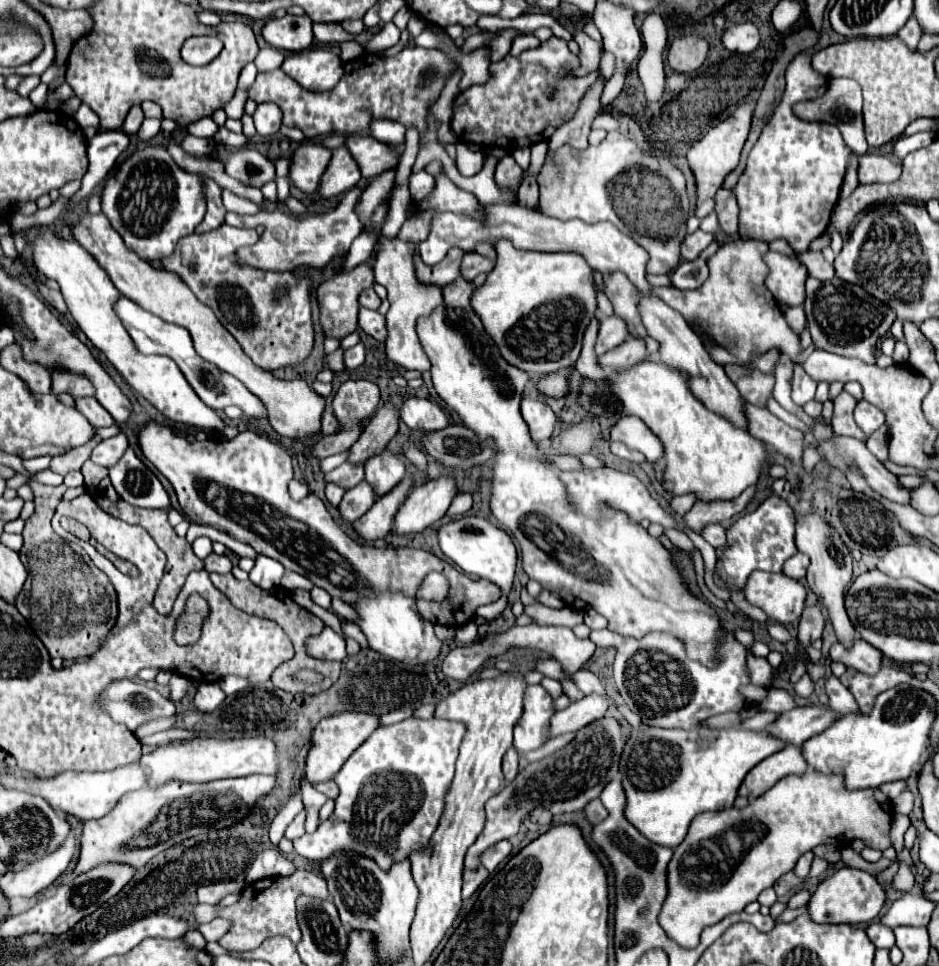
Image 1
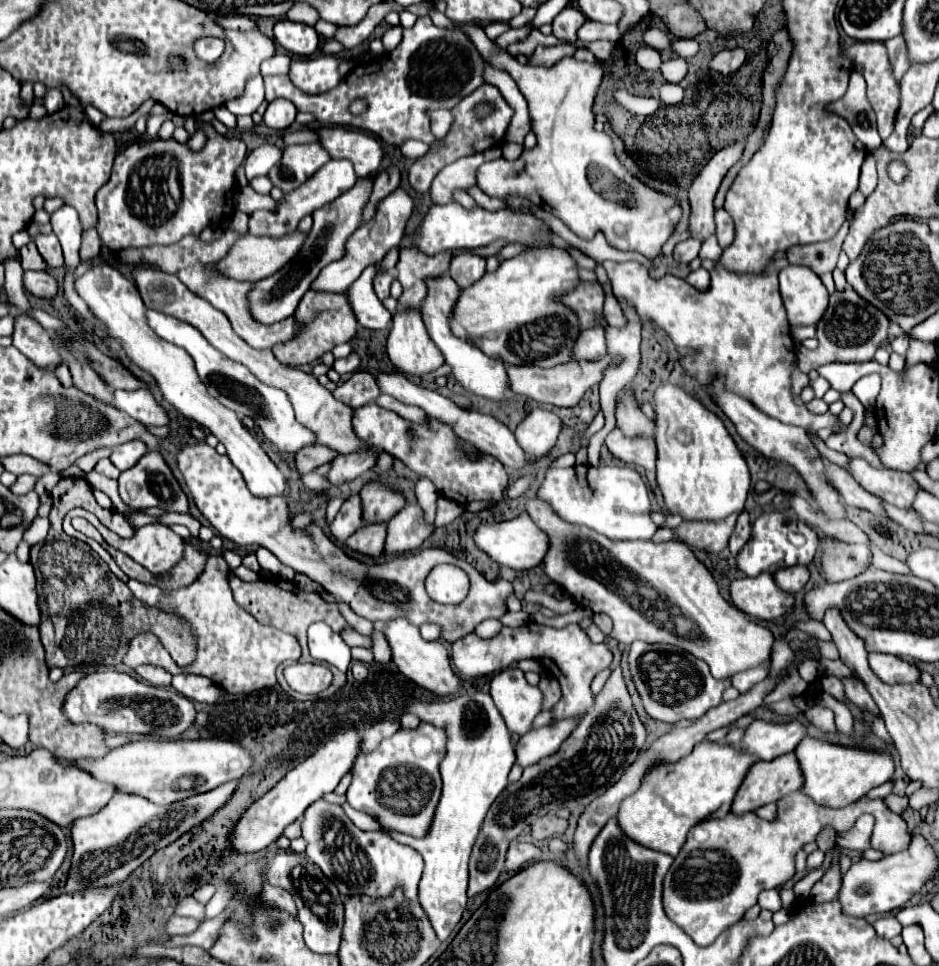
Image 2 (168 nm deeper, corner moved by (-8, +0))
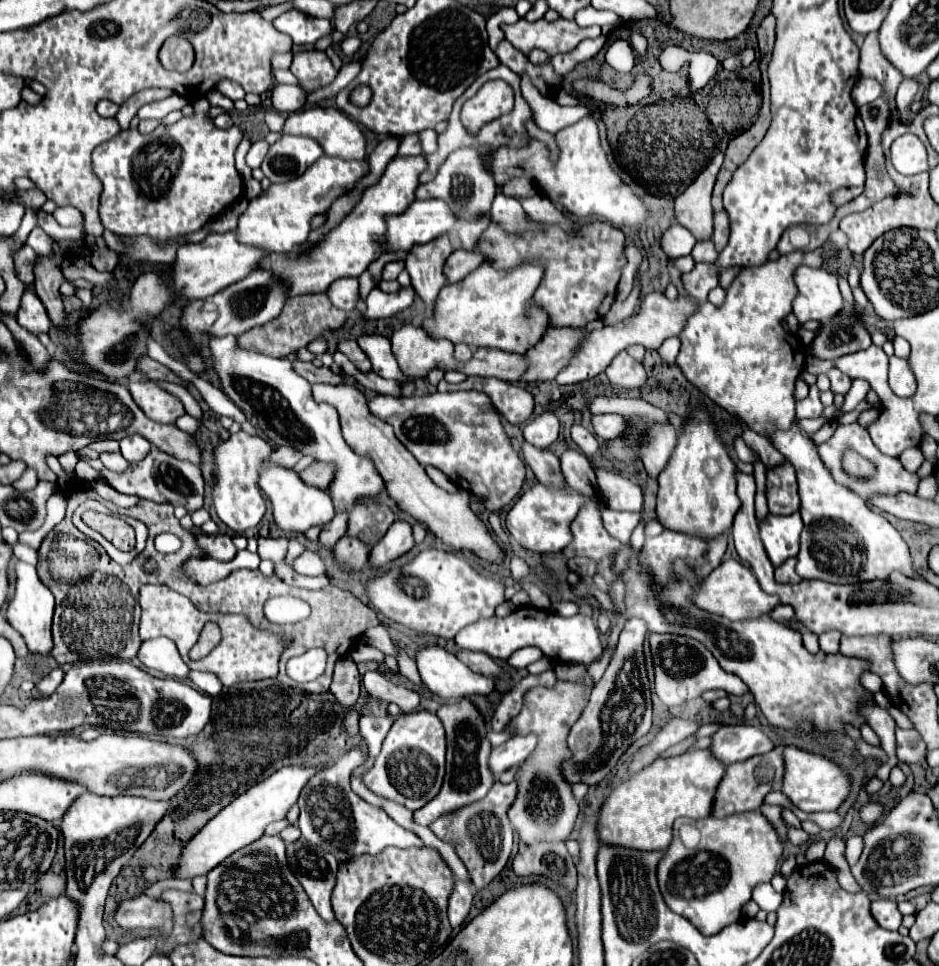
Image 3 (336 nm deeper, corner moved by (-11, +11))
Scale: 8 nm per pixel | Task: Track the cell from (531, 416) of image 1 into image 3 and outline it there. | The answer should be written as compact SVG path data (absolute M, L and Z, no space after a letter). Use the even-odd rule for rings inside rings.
M544 411L542 415L530 419L524 429L522 435L528 443L532 443L534 447L540 449L548 449L556 439L558 439L558 429L560 429L560 421L552 411Z

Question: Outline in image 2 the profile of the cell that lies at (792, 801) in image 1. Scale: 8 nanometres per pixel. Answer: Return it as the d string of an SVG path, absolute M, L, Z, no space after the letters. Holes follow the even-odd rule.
M793 792L781 798L777 802L777 808L777 820L773 822L761 820L753 812L743 816L727 814L725 818L703 820L689 830L687 842L665 874L663 906L665 914L679 928L683 928L697 946L713 944L723 930L739 922L745 910L757 904L757 894L761 890L785 884L795 874L795 852L803 844L813 842L827 824L831 824L837 832L845 832L861 814L873 814L875 828L871 834L871 848L881 850L883 854L895 854L909 846L911 836L905 820L899 814L891 812L883 800L863 798L853 806L833 810L809 802L809 798L805 798L801 792ZM691 884L721 884L721 888L715 890L717 894L703 892L713 888L699 888L695 890L699 892L697 896L689 896Z

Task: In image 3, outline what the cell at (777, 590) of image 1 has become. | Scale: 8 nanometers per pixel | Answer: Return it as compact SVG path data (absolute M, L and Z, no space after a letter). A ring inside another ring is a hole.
M728 559L720 563L698 587L700 591L696 593L696 607L702 607L710 613L722 615L730 621L740 621L740 619L750 619L750 617L760 617L762 613L770 613L778 605L778 595L768 595L762 591L758 579L752 575L750 567L742 565L736 559Z

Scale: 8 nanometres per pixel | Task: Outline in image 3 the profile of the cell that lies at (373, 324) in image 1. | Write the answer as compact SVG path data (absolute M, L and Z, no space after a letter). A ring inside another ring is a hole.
M338 279L328 289L328 297L334 303L334 307L340 307L340 309L344 309L348 313L356 311L358 303L362 301L358 279Z

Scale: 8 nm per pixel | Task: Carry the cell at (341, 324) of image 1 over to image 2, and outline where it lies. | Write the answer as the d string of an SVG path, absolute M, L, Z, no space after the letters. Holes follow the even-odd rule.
M307 290L305 296L301 298L293 318L301 324L297 334L289 342L283 342L283 344L277 344L277 346L271 348L275 358L285 366L311 364L311 362L319 360L331 348L335 348L337 344L349 342L355 336L355 330L357 330L357 320L353 318L353 312L349 308L345 294L329 294L329 292Z

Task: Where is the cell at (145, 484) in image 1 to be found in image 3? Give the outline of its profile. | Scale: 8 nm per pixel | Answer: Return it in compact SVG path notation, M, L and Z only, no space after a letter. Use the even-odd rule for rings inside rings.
M152 447L152 451L136 463L130 463L130 467L124 473L110 471L106 467L98 467L98 471L106 477L108 485L112 485L118 493L124 495L136 495L140 499L150 499L156 503L170 503L170 505L180 505L186 511L196 511L204 503L204 481L198 465L174 459L172 455L166 455Z

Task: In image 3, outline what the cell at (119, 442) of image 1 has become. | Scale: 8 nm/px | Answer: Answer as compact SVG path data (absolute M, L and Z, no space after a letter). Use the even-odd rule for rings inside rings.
M126 435L124 439L120 439L120 453L124 455L126 461L140 461L140 459L144 459L148 455L150 447L152 445L142 435Z

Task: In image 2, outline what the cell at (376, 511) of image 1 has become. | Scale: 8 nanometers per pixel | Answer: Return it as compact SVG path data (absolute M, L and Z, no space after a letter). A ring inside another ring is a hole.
M365 524L361 526L353 536L347 538L347 548L357 550L367 556L381 556L383 554L383 544L385 544L385 524Z

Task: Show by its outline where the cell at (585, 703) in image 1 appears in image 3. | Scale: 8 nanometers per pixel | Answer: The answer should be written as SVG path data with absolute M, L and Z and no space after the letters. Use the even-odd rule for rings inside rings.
M514 735L510 741L492 749L490 755L492 773L500 775L510 767L520 767L534 749L536 749L536 735Z

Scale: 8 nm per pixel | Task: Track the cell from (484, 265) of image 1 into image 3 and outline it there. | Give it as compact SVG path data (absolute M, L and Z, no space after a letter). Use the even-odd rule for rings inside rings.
M456 249L444 267L446 279L448 283L458 283L460 279L464 279L470 271L474 271L480 263L484 263L484 255L476 253L476 251L466 251L466 249Z

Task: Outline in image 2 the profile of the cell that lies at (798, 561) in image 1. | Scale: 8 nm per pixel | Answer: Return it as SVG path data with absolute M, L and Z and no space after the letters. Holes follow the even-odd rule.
M789 566L789 568L773 574L773 580L777 582L777 586L781 590L795 594L795 592L803 590L803 586L807 584L809 570L807 570L807 566Z

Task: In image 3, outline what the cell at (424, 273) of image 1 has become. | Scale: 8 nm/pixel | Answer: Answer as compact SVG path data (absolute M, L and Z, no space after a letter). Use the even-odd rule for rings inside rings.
M400 287L396 293L382 293L380 289L372 289L366 297L366 319L386 319L404 311L412 305L414 291L412 287Z

